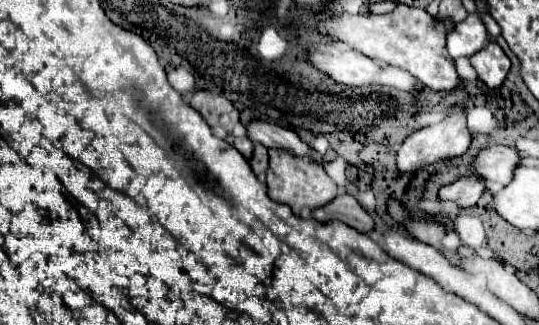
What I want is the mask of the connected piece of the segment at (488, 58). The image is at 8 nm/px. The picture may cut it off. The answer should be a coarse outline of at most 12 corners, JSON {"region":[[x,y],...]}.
{"region":[[493,41],[475,55],[471,65],[479,79],[497,89],[511,61]]}

